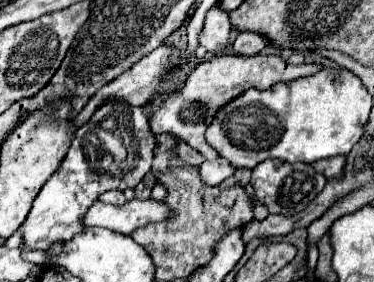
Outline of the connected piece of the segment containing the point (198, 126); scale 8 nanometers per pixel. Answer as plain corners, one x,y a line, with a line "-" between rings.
226,54
212,56
204,62
200,62
188,74
186,82
180,88
168,92
162,98
160,106
150,114
150,130
154,134
168,132
168,134
180,138
182,142
186,142
190,148
198,150
206,160
216,160
218,152
210,148
204,134
206,134
206,128
210,126
210,120
214,120
214,114
218,112
218,108
222,108
222,104
228,104
228,100
234,100
234,96
240,96
248,88
266,90
278,82
310,76
318,70
320,70
318,64
294,66
294,64
288,64
286,60
282,60
280,56
262,56
262,54
252,56
252,58
226,56

